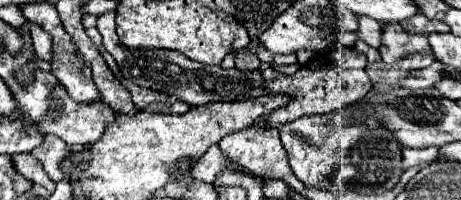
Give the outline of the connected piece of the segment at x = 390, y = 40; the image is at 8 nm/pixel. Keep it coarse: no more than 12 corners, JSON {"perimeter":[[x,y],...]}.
{"perimeter":[[401,24],[385,26],[383,62],[431,52],[427,36],[407,34]]}

